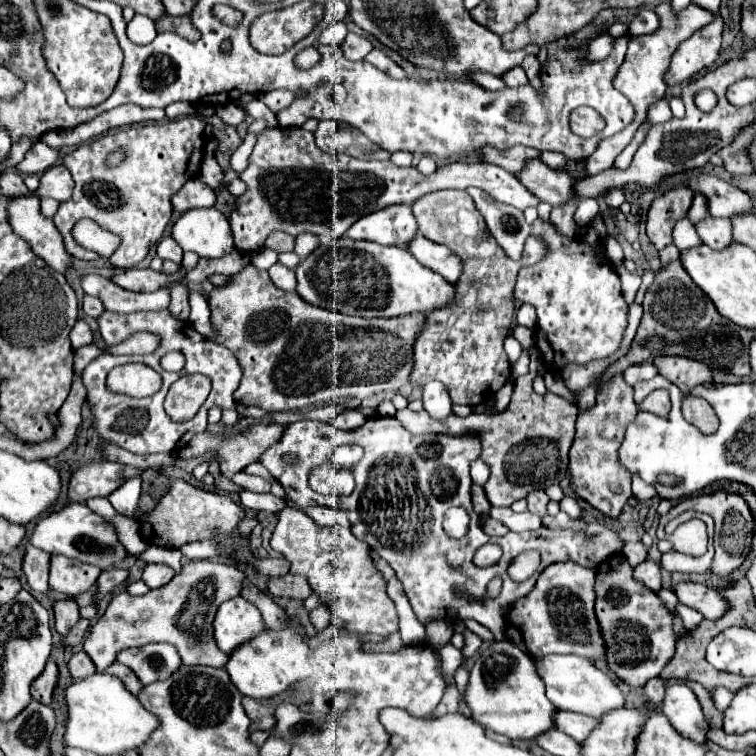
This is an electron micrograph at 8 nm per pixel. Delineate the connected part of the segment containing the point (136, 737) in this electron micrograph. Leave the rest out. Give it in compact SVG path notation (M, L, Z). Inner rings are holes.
M94 673L82 681L74 681L66 689L66 705L68 719L64 745L88 749L98 755L114 755L126 749L136 749L158 727L158 719L148 713L132 693L126 691L122 681L106 673Z

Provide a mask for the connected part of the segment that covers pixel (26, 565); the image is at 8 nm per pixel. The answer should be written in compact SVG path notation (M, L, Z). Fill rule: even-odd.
M24 545L24 557L22 557L22 573L28 579L28 585L34 591L46 593L48 587L48 559L50 553L36 549L32 545Z

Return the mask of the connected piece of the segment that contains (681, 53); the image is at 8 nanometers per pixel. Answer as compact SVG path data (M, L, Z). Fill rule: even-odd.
M716 17L710 25L704 25L688 37L688 41L682 41L678 49L674 51L672 65L664 77L668 87L680 85L686 79L694 79L694 75L708 69L718 59L718 49L722 43L722 19Z

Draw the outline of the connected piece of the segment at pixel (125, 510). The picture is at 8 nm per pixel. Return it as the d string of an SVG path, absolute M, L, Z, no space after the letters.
M134 477L134 481L126 481L126 485L120 485L107 498L118 513L132 517L138 497L140 497L140 491L142 491L142 479Z

